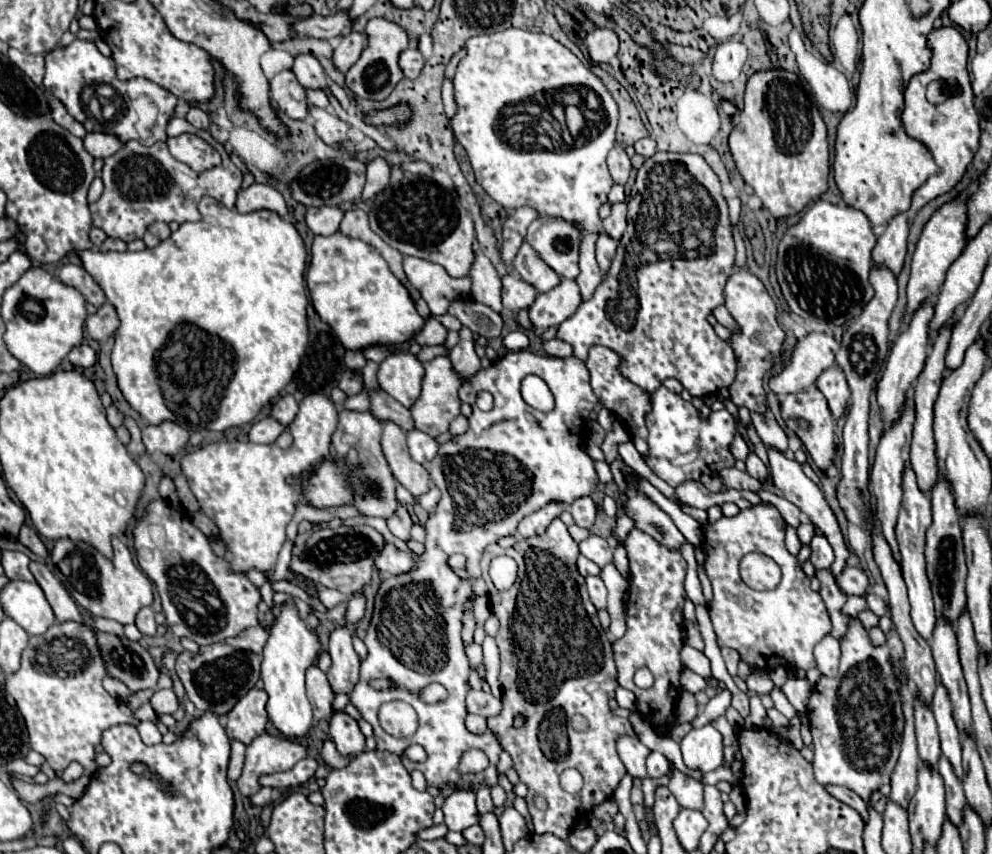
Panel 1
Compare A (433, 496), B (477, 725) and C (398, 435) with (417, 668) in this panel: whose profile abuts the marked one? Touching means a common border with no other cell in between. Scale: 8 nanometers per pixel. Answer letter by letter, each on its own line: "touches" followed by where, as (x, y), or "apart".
A: touches (438, 499)
B: touches (470, 730)
C: touches (429, 474)

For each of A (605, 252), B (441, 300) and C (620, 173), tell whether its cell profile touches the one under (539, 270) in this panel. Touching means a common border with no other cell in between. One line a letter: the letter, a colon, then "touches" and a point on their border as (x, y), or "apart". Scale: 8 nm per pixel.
A: apart
B: apart
C: apart

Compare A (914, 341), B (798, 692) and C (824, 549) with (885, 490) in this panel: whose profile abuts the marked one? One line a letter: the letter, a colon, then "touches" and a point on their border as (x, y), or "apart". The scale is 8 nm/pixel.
A: touches (902, 408)
B: apart
C: apart

